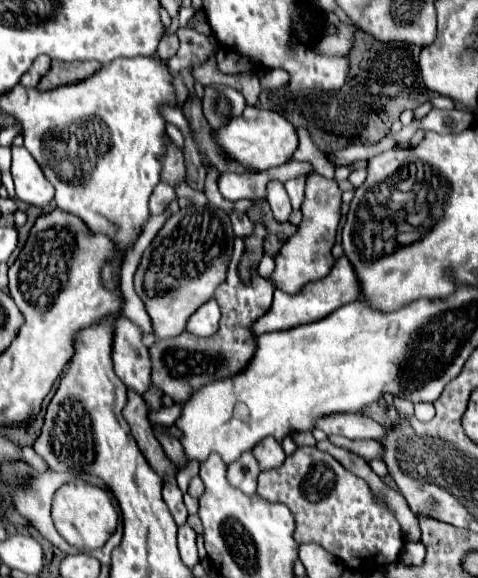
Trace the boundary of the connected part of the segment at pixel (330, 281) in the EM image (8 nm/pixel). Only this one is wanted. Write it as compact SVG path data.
M341 256L323 280L305 284L305 288L301 288L297 294L287 294L287 292L275 290L275 298L273 298L271 308L267 310L267 314L263 314L259 320L255 320L255 324L251 326L251 332L265 334L265 332L289 330L289 328L295 328L295 326L301 326L301 324L317 322L317 320L329 316L333 310L341 308L343 304L355 302L357 296L359 296L359 284L357 284L355 272L351 268L351 262L345 256Z

